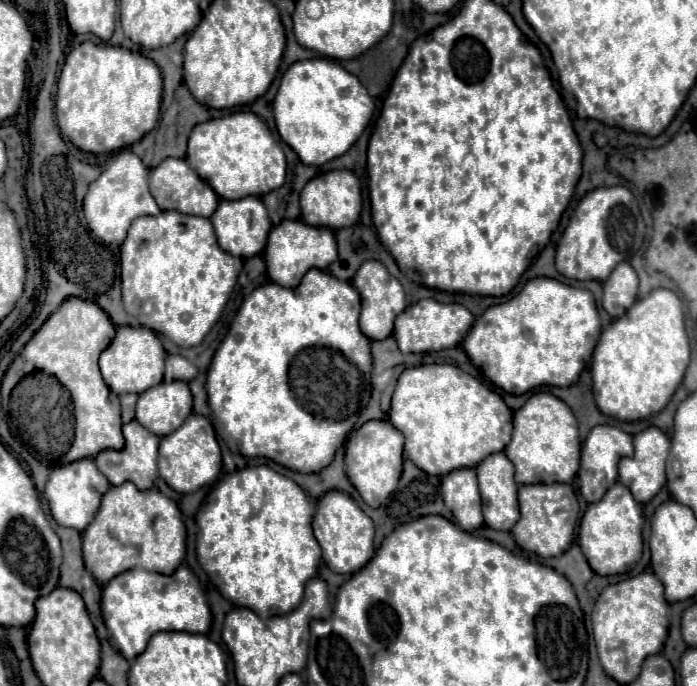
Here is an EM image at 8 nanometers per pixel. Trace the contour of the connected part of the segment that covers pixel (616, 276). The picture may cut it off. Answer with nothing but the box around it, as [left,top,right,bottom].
[602,262,638,318]

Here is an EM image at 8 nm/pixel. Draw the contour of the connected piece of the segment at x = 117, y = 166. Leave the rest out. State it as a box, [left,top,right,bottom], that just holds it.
[84,150,160,244]

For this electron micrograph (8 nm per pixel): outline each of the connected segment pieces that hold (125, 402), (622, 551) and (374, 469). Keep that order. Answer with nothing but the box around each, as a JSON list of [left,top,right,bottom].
[[120,394,136,424],[578,482,642,574],[346,420,404,508]]

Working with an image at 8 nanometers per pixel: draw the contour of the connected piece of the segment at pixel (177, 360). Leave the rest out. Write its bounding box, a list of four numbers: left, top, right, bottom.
[164,356,198,382]

